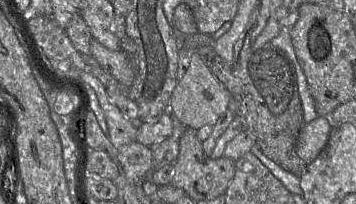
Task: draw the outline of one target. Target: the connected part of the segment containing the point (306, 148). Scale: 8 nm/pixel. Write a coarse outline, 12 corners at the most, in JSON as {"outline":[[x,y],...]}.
{"outline":[[320,116],[303,125],[296,152],[305,163],[321,153],[332,128]]}

